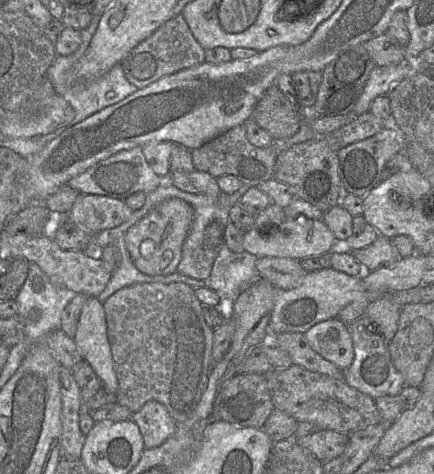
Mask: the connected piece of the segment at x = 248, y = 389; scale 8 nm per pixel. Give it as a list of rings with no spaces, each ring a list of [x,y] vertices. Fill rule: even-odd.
[[[236,374],[221,387],[213,420],[262,429],[274,410],[264,374]]]

